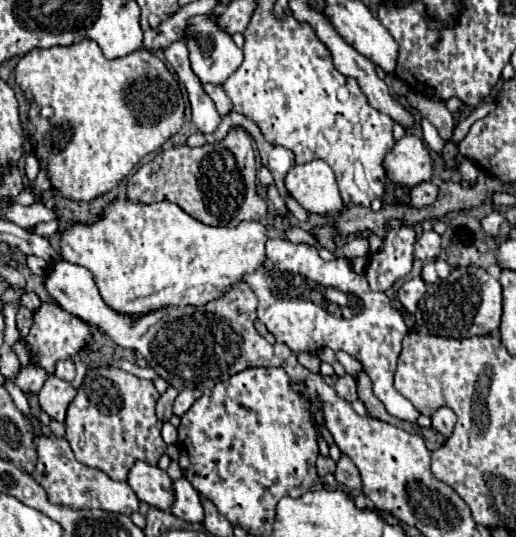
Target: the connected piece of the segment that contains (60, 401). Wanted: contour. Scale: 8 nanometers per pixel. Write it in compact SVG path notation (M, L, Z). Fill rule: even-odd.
M50 376L46 380L46 384L42 386L42 390L38 392L38 402L48 412L50 418L64 422L68 404L74 400L74 396L76 396L76 390L72 388L70 382L64 382L56 376Z

